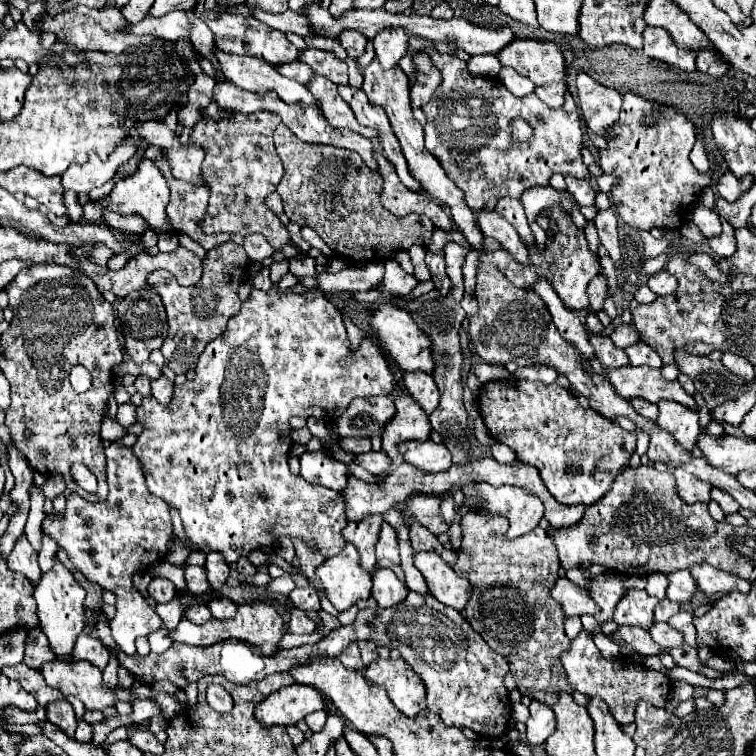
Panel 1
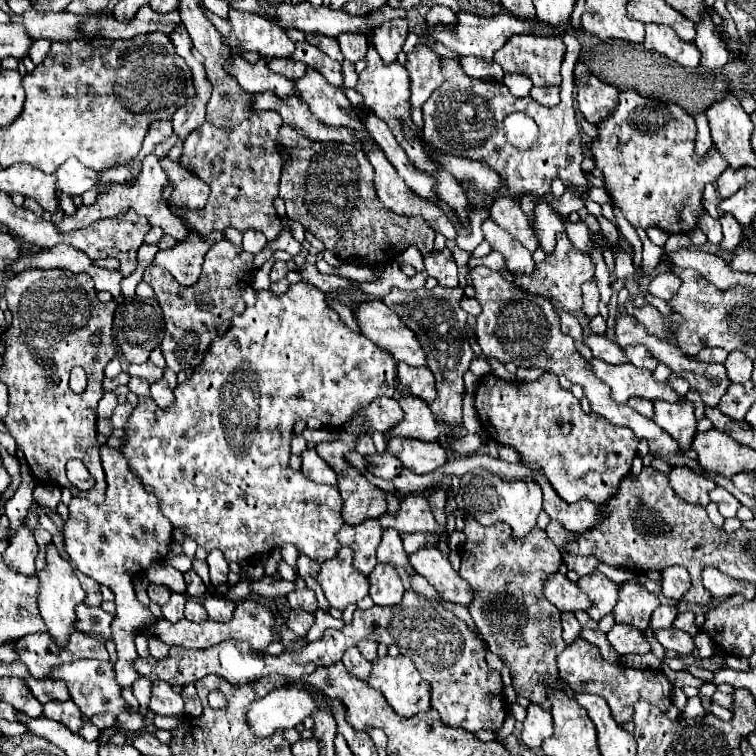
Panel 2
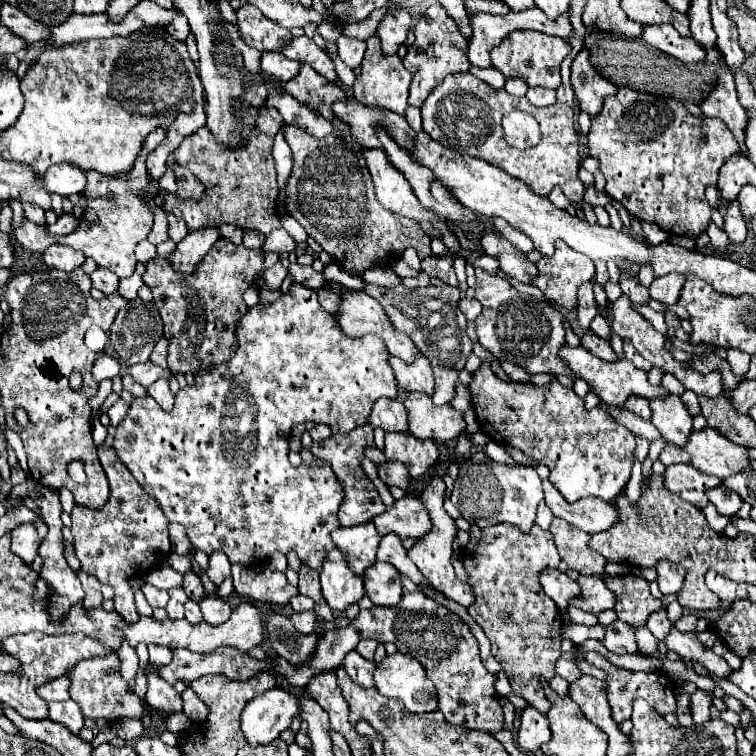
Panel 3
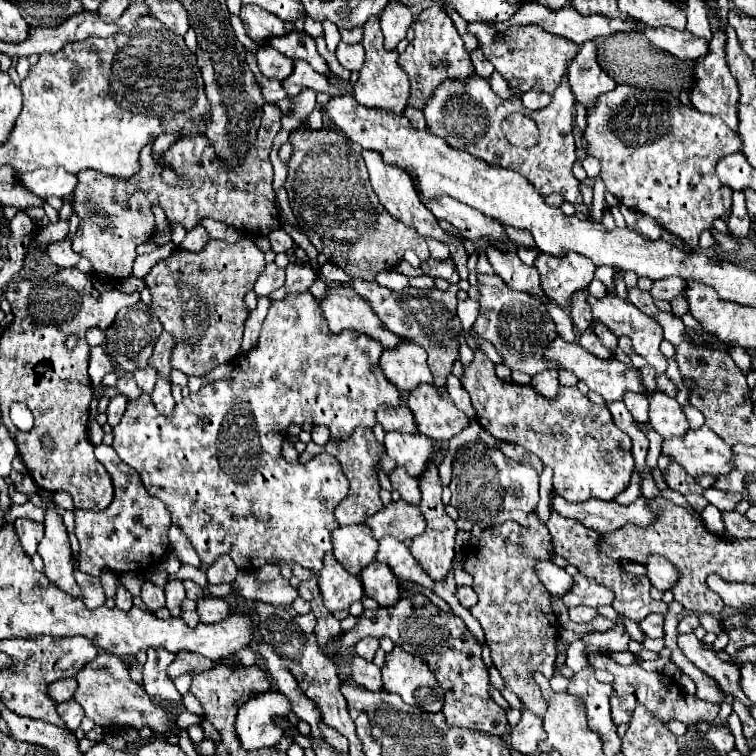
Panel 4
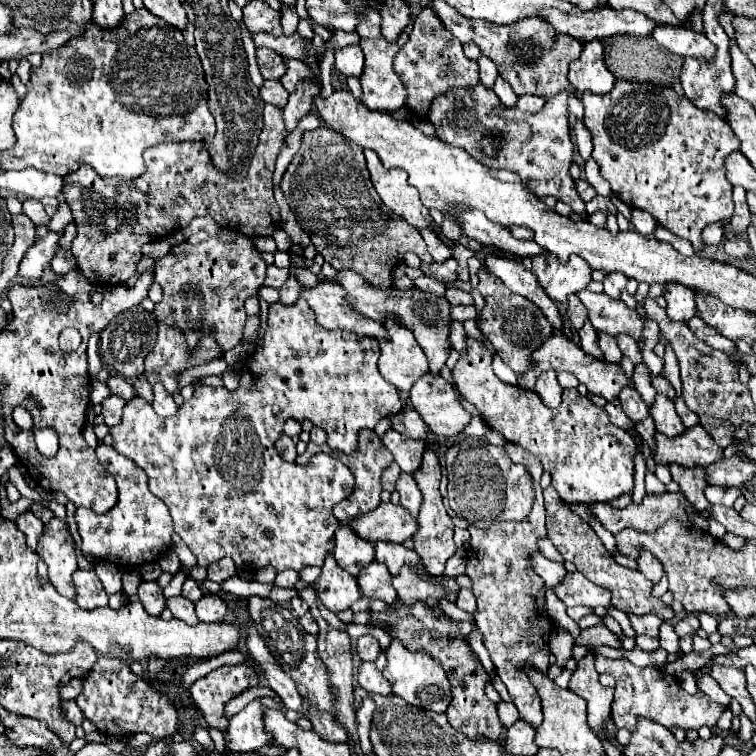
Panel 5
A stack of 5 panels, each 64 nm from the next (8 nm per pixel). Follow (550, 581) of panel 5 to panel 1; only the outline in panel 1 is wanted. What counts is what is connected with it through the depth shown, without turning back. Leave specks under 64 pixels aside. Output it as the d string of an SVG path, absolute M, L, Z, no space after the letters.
M558 578L550 592L552 598L562 606L566 616L582 616L596 612L596 602L590 598L590 594L584 588L572 584L568 578Z

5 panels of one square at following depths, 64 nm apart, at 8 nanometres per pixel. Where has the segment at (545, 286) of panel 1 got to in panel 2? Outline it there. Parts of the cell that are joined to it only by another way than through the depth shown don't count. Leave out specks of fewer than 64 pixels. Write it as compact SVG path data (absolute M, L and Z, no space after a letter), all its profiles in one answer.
M560 310L560 318L562 318L562 330L568 336L572 336L574 340L582 340L582 326L580 326L580 322L572 314L568 314L564 310Z

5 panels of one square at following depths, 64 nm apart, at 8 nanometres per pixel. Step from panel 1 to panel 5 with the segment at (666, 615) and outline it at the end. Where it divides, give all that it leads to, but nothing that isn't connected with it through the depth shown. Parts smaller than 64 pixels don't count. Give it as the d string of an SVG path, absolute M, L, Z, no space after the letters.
M628 614L630 618L630 624L634 628L636 634L648 634L648 636L658 636L658 628L662 624L662 620L654 614L644 614L644 616L634 616L634 614Z

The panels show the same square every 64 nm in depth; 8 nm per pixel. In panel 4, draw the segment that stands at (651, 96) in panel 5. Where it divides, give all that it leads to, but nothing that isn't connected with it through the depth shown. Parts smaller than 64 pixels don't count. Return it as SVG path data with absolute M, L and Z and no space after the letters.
M618 84L612 92L600 96L596 106L588 108L584 134L590 144L588 154L600 160L600 176L606 190L634 212L652 216L664 230L682 238L692 250L698 248L700 234L712 228L716 218L726 218L732 210L732 188L720 182L716 176L716 164L720 158L738 152L742 140L718 116L700 114L694 106L682 104L670 92Z

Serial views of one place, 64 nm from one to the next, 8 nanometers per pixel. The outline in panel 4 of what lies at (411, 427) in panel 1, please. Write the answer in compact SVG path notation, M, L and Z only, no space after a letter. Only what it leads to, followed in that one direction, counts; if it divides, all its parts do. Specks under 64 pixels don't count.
M418 384L410 390L408 406L414 412L420 434L434 440L450 440L470 424L468 416L454 406L446 388Z

